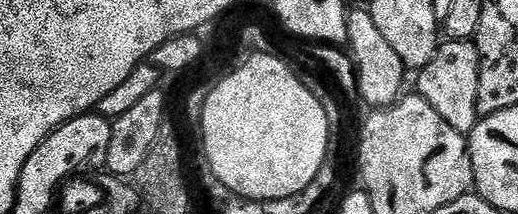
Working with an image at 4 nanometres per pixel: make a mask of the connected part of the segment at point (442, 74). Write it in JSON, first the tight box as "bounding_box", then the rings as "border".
{"bounding_box":[415,41,481,136],"border":[[[441,41],[434,52],[434,60],[426,64],[415,75],[415,93],[420,95],[454,132],[465,136],[471,134],[472,129],[479,124],[481,116],[478,112],[478,72],[480,71],[480,57],[475,41],[453,42]]]}

